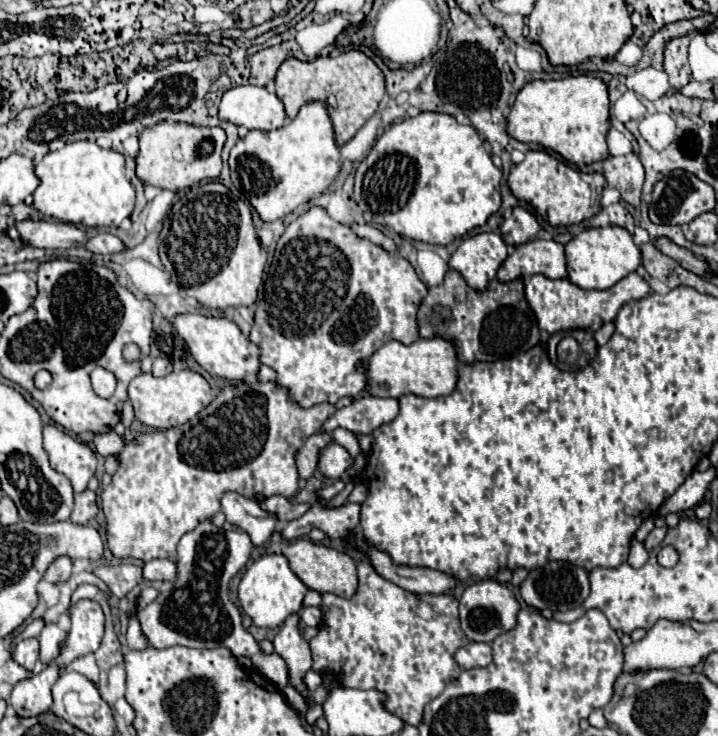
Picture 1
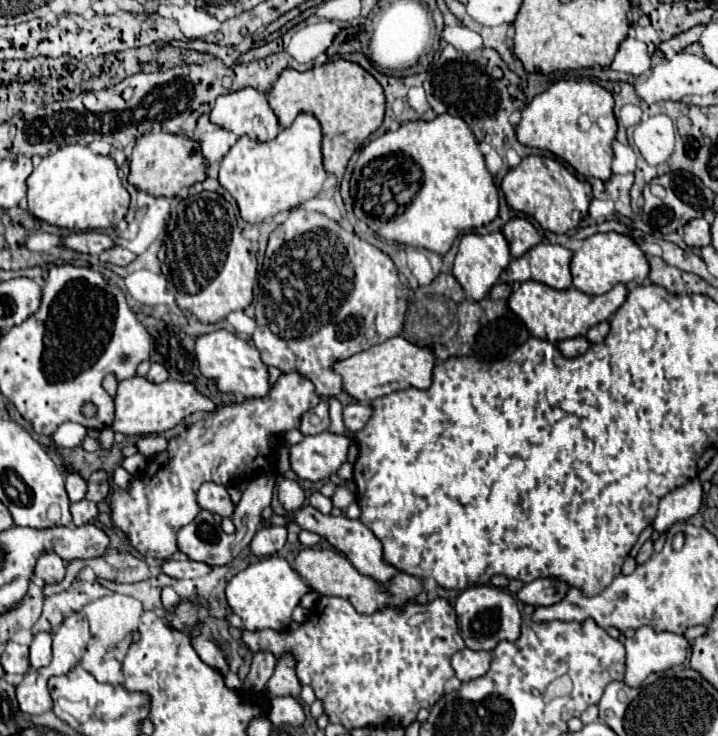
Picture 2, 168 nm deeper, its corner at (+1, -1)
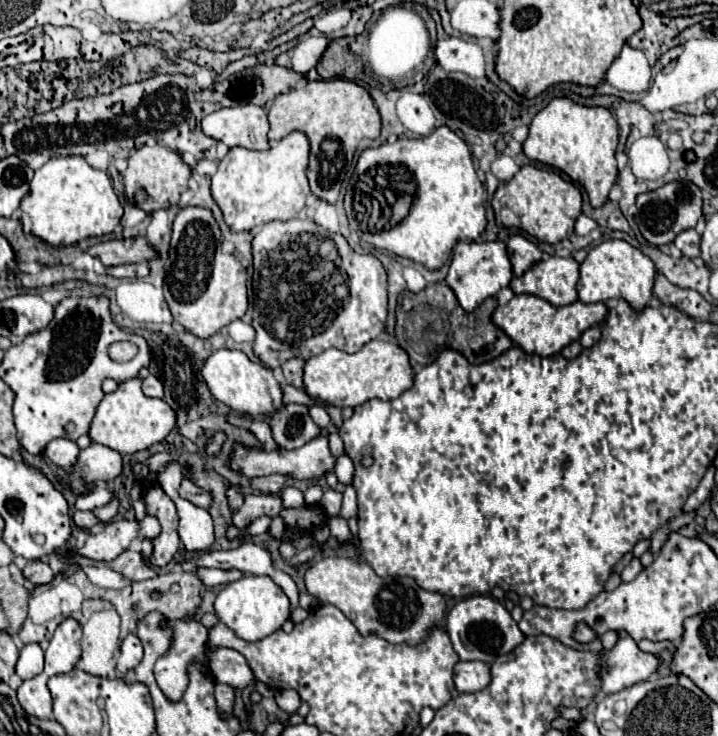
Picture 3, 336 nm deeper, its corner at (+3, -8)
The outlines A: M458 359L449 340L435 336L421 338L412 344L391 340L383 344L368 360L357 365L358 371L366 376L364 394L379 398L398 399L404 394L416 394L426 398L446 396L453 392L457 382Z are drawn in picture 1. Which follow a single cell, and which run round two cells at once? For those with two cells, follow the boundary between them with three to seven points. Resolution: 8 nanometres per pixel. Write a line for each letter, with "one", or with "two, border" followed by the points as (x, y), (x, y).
A: one

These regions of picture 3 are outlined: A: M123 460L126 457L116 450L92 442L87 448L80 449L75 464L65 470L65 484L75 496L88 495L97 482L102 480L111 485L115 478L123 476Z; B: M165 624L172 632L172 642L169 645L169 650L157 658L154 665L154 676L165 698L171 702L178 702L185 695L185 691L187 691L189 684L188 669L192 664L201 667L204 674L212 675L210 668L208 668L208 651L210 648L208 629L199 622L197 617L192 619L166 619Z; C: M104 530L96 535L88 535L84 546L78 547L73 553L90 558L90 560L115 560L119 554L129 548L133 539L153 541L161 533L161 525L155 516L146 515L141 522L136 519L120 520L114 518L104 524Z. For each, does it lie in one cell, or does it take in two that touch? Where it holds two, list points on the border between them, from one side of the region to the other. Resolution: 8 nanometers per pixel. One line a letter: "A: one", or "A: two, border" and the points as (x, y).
A: one
B: one
C: one

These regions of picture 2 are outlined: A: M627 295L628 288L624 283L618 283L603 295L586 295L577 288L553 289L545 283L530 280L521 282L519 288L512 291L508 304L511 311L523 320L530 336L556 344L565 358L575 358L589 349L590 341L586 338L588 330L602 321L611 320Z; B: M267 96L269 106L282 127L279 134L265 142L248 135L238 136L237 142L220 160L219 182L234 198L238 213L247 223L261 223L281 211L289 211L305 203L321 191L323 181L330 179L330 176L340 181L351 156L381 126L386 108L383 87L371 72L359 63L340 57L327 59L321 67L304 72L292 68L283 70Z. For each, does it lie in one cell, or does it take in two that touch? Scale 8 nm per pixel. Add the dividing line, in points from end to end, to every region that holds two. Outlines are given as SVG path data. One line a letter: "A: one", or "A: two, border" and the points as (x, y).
A: two, border (585, 336), (579, 335), (566, 338), (556, 344)
B: two, border (282, 128), (291, 124), (301, 112), (310, 112), (320, 124), (322, 164), (330, 175)

